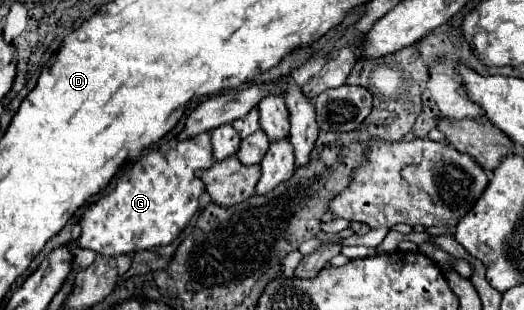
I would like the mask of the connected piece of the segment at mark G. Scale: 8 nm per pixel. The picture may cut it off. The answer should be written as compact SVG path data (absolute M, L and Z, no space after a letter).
M209 134L191 140L179 140L175 150L151 150L129 172L119 178L116 188L85 210L81 220L81 248L95 250L101 256L133 254L135 250L151 250L171 244L187 228L199 210L199 196L205 192L195 170L213 164L213 146Z

